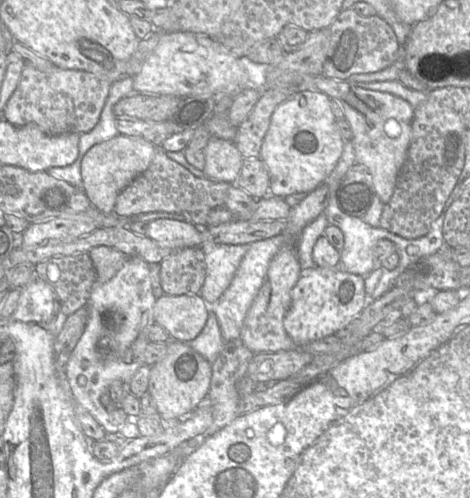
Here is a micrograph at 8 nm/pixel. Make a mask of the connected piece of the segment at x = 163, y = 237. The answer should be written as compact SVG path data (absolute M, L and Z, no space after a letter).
M157 219L148 222L146 236L161 246L172 249L200 247L202 243L202 235L196 225L175 219Z

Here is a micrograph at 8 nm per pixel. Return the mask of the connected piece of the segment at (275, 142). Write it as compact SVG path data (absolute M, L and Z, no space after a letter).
M299 91L280 103L274 110L261 145L259 158L266 164L270 176L270 194L285 198L293 194L308 194L323 184L336 166L344 142L331 111L331 99L320 91Z

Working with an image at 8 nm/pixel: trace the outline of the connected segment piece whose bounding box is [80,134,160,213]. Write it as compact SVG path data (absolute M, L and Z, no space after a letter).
M120 134L92 146L84 155L80 167L83 191L92 205L102 212L112 212L118 194L149 167L156 147L160 146Z

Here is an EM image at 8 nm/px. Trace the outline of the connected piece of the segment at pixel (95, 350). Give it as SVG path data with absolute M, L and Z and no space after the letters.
M126 257L121 269L110 280L95 282L90 293L86 304L87 324L67 361L66 377L75 403L86 409L107 434L118 432L121 426L127 422L127 414L121 407L107 410L101 404L100 396L115 380L128 384L132 376L142 366L141 361L135 356L135 342L146 327L154 323L152 310L156 300L152 289L150 264L139 257Z

